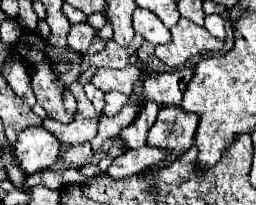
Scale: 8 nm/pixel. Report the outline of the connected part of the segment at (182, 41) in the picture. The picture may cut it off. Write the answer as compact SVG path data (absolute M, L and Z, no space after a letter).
M181 18L171 28L173 40L163 46L155 46L155 56L165 62L167 66L181 66L185 60L189 60L195 54L201 52L219 52L223 48L223 42L211 34L203 26L197 26L189 22L187 18Z

